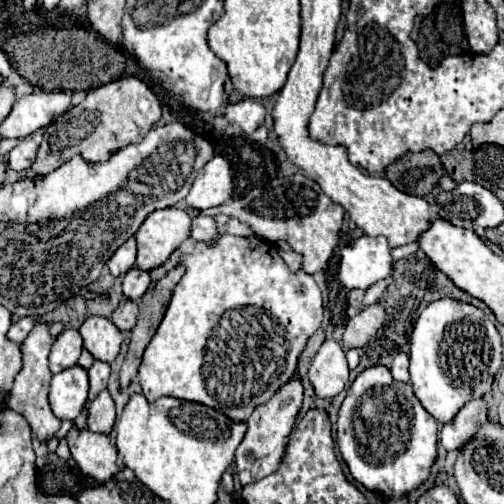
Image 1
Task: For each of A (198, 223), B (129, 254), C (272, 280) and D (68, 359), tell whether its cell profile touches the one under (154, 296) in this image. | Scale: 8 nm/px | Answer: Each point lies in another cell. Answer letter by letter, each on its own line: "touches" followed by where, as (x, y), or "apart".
A: apart
B: apart
C: touches (161, 320)
D: apart

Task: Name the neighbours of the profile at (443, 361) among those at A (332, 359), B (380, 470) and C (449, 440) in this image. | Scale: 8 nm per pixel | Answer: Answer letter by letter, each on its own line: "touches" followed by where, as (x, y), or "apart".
A: apart
B: touches (422, 404)
C: touches (462, 407)

